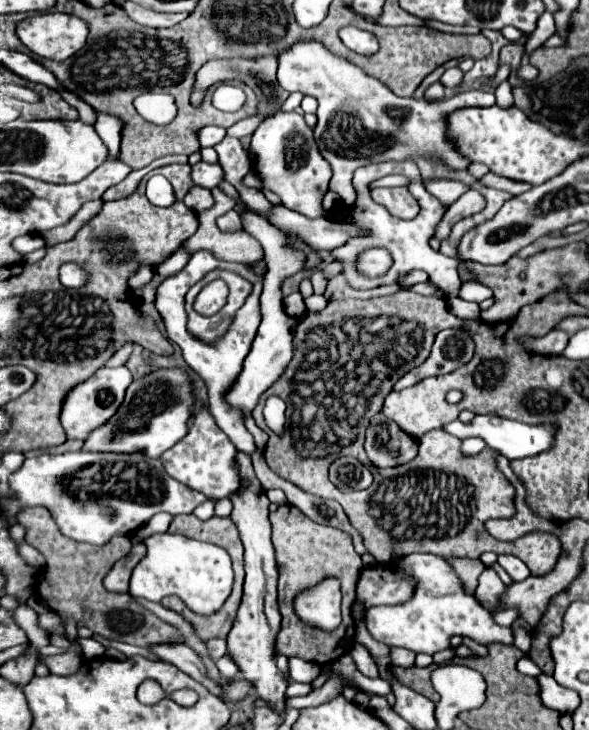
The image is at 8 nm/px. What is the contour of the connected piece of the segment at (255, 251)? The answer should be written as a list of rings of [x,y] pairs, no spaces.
[[[213,188],[211,192],[213,192],[215,204],[197,214],[199,228],[193,236],[189,236],[183,242],[183,246],[191,254],[195,254],[199,250],[209,250],[215,258],[229,260],[229,262],[257,262],[257,260],[263,260],[263,248],[251,234],[247,234],[245,230],[223,234],[217,228],[217,224],[215,224],[217,216],[221,216],[225,210],[235,208],[235,204],[225,194],[221,194],[219,188]]]

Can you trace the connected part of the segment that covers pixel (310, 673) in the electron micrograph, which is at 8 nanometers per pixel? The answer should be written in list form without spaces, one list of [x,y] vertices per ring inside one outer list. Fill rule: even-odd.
[[[289,658],[289,672],[293,682],[313,682],[321,674],[321,666],[301,658]]]

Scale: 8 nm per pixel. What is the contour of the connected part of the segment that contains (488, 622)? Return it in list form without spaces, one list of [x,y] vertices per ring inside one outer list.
[[[407,554],[393,560],[393,564],[397,566],[397,574],[413,576],[415,590],[411,598],[403,604],[373,606],[365,612],[367,630],[379,642],[385,642],[387,646],[409,648],[413,652],[425,652],[425,654],[433,654],[437,650],[449,648],[449,638],[453,634],[469,636],[485,646],[491,642],[503,642],[503,644],[513,642],[511,628],[497,626],[493,622],[493,616],[477,600],[465,594],[461,580],[455,576],[451,566],[441,556]]]

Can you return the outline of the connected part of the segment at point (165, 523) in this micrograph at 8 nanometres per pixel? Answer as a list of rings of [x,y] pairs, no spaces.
[[[155,514],[145,526],[139,528],[139,534],[131,536],[131,542],[133,544],[143,544],[149,536],[153,536],[155,532],[167,532],[169,524],[171,524],[171,514]]]

